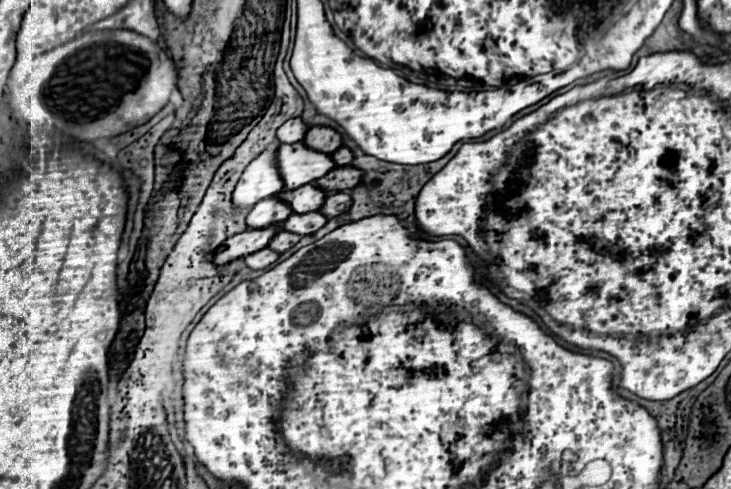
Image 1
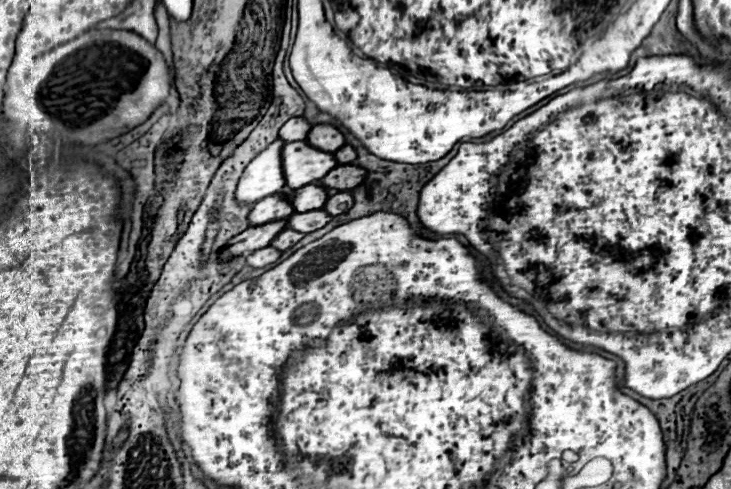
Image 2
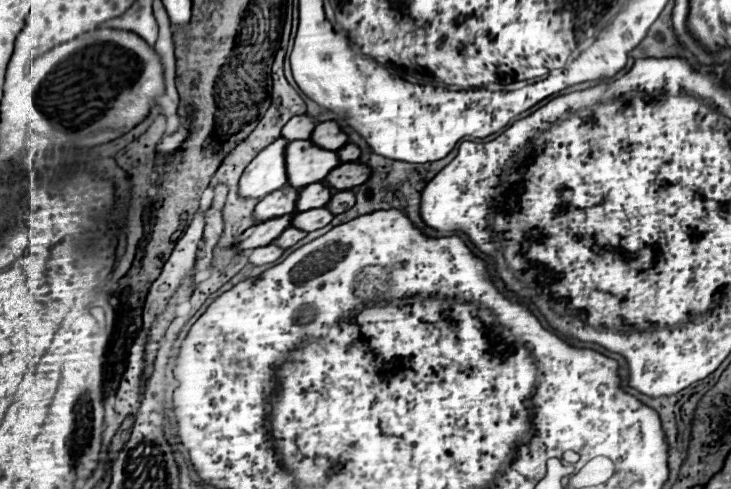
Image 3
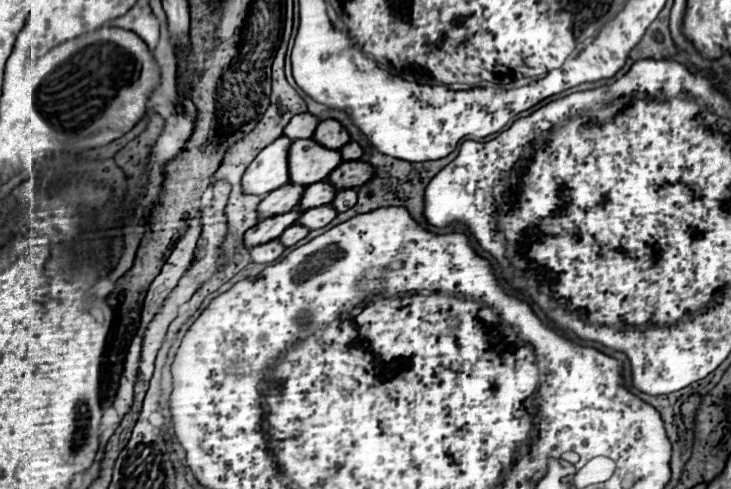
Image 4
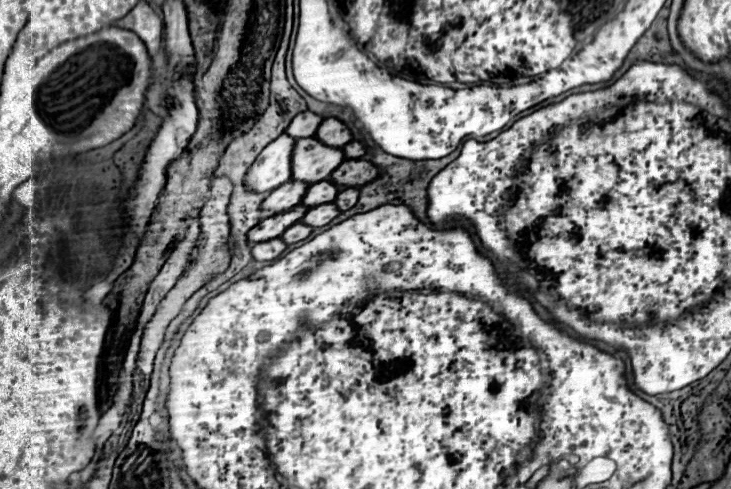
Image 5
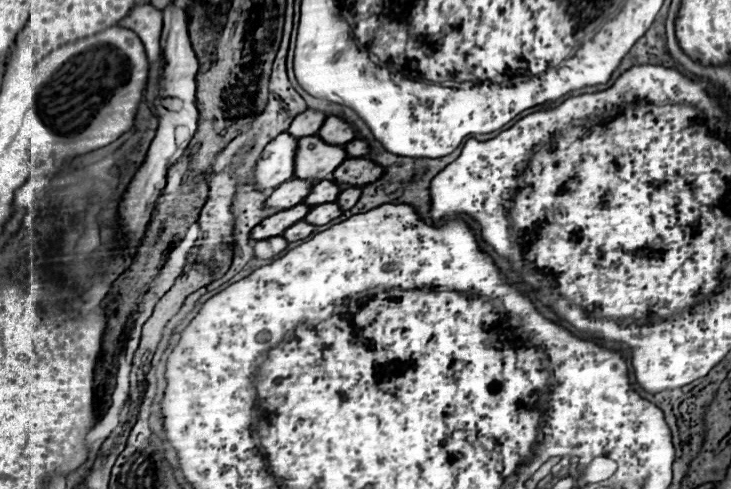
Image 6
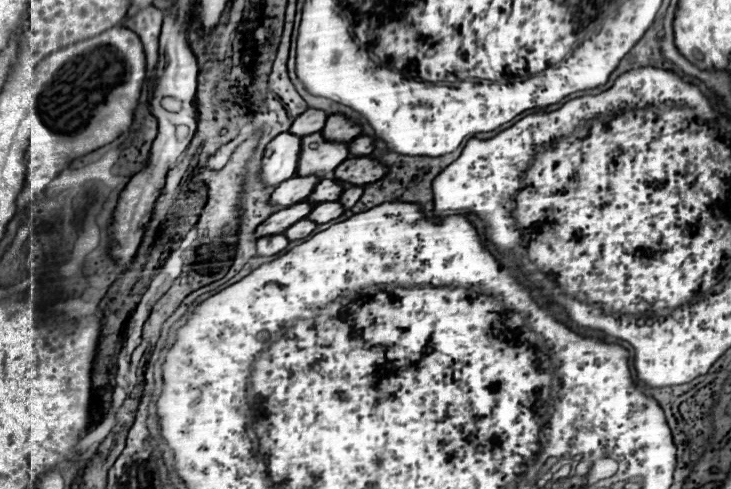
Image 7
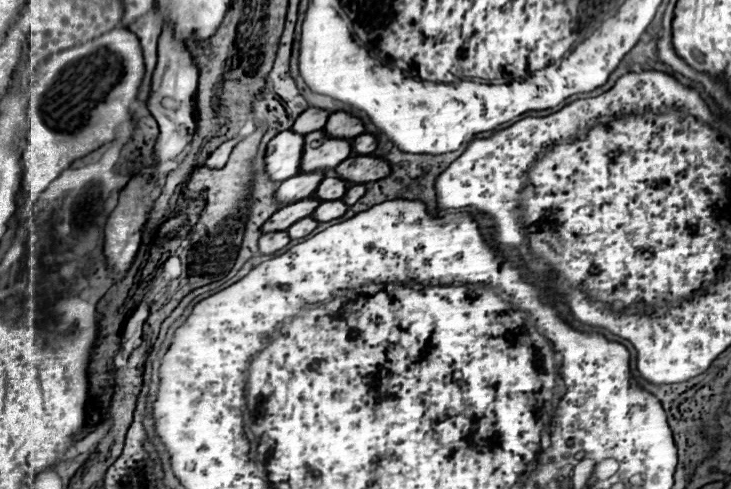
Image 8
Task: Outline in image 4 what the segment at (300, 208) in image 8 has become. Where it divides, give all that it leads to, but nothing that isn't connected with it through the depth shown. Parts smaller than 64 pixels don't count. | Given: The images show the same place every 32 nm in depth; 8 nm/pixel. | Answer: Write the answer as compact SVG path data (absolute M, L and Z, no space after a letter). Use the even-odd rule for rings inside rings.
M296 208L284 216L274 216L272 220L258 222L244 234L244 248L254 248L260 244L268 244L270 240L276 240L276 236L280 236L286 228L290 228L300 214L302 212Z

